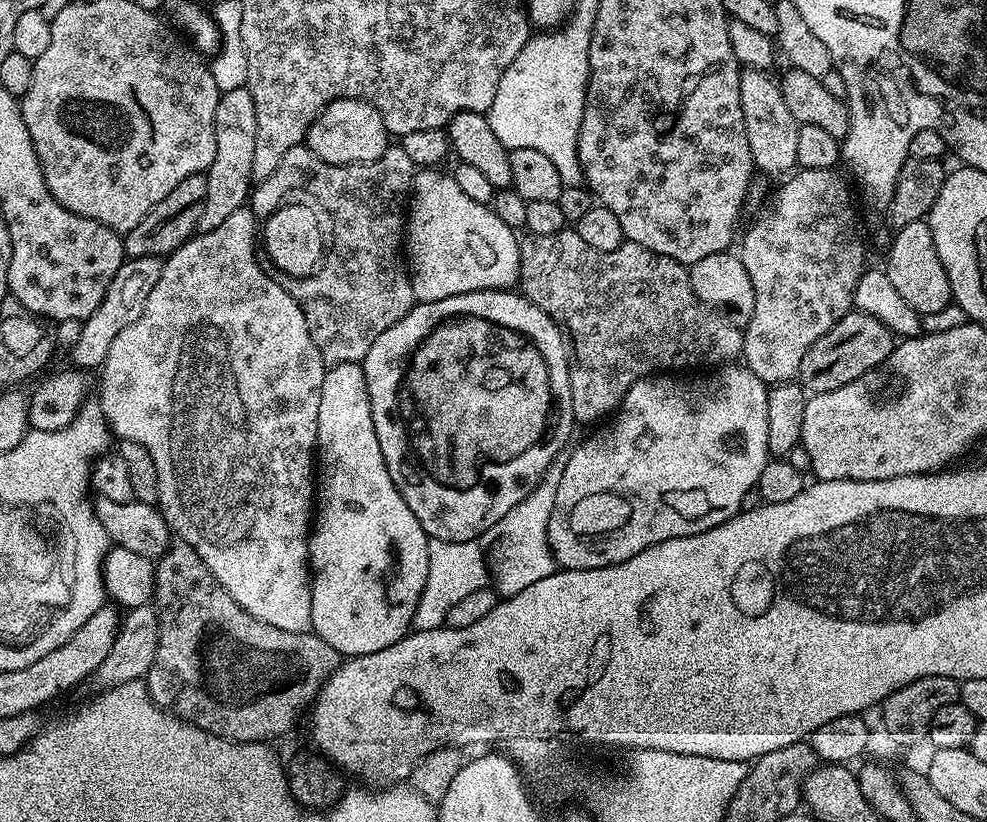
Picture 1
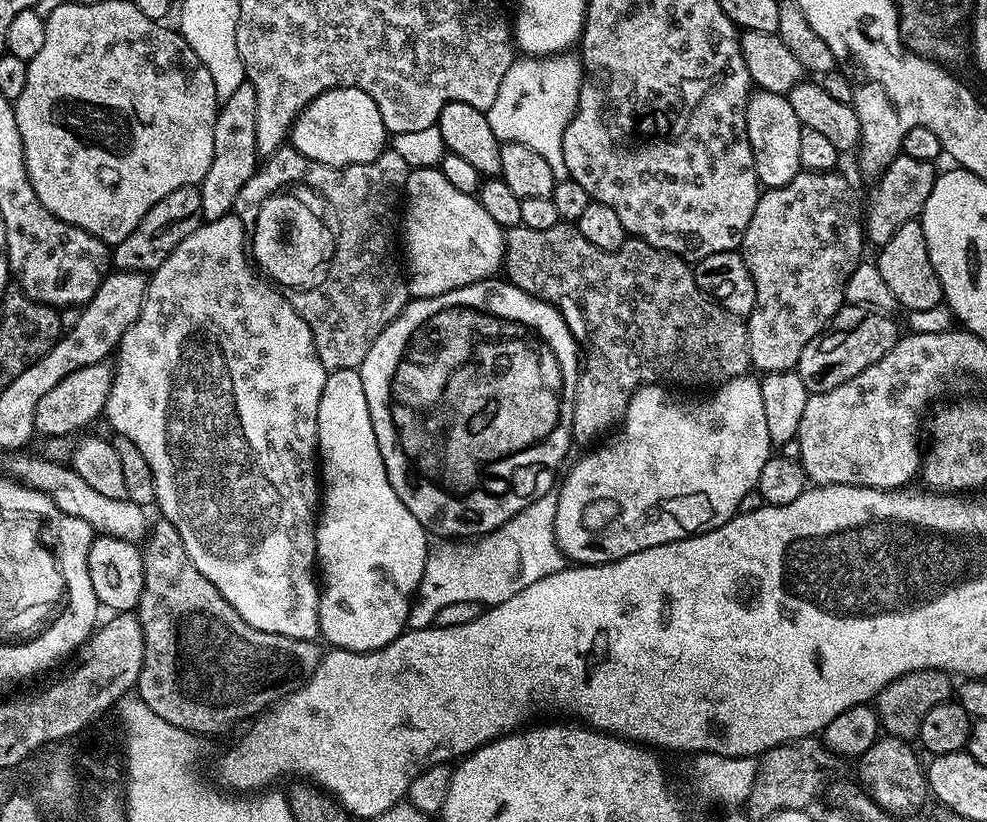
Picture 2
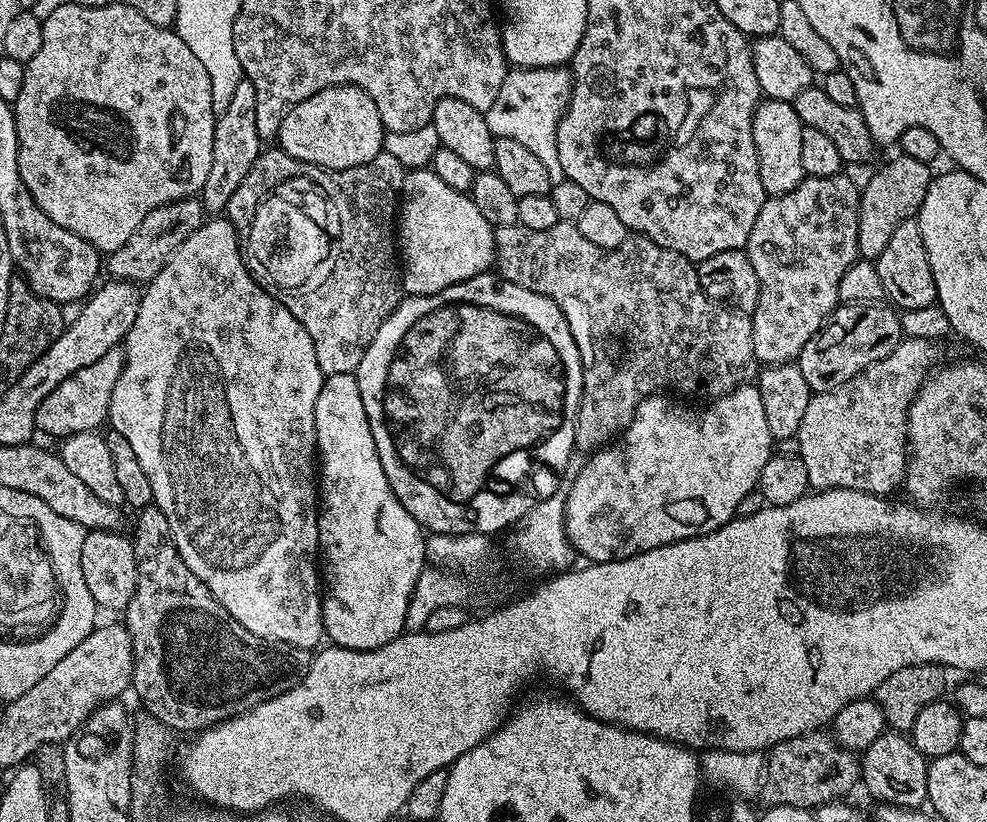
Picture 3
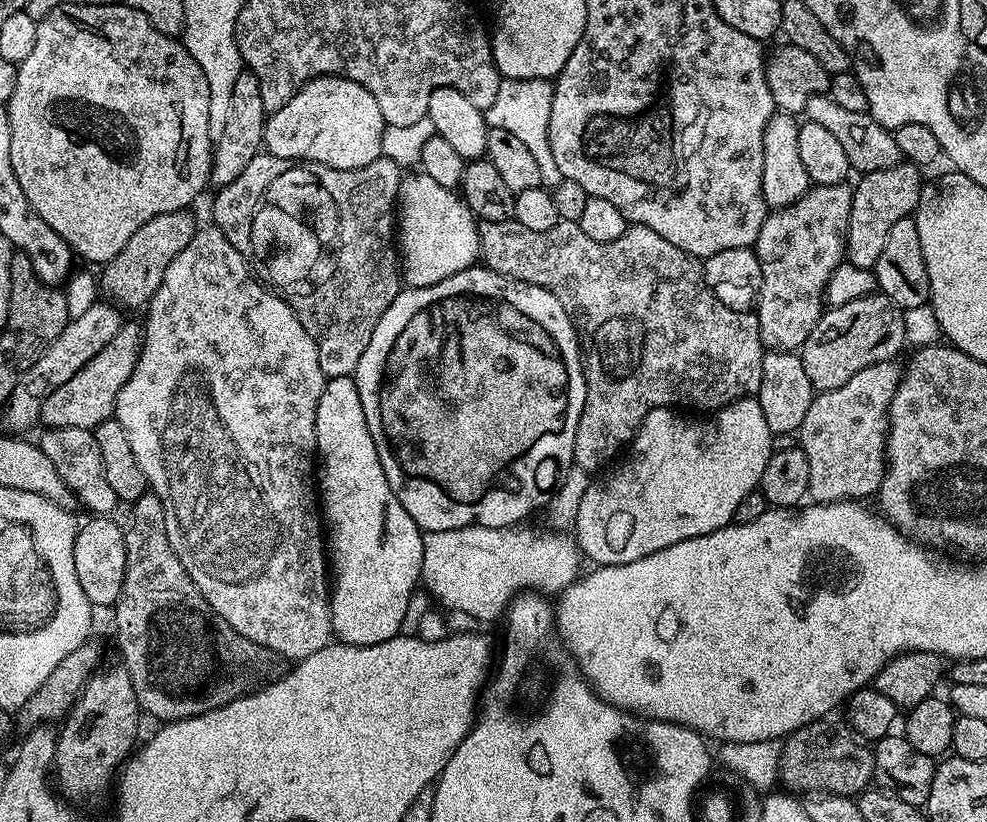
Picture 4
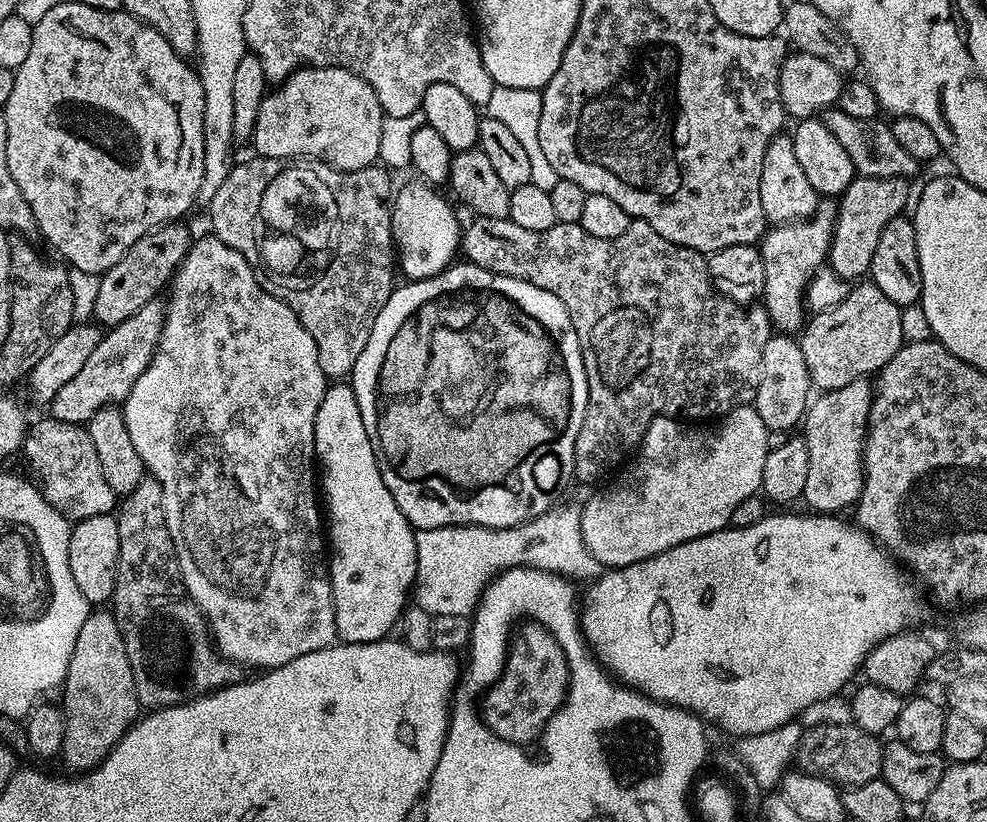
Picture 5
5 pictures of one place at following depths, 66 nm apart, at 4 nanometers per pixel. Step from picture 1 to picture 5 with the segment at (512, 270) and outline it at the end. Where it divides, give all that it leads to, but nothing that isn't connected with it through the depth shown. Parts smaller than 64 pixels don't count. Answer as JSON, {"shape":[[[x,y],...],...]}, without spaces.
{"shape":[[[423,182],[404,184],[395,189],[392,197],[392,242],[395,255],[398,257],[398,268],[405,272],[408,280],[425,280],[444,272],[457,259],[460,252],[461,217],[456,217],[454,209],[448,205],[444,196],[439,196],[433,185]]]}

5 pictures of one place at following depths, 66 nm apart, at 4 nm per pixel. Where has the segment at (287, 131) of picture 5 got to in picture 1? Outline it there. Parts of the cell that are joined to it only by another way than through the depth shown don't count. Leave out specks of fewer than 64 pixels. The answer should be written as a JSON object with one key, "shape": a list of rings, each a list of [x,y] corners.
{"shape":[[[331,100],[310,126],[306,143],[318,158],[331,164],[361,164],[382,158],[390,146],[390,133],[373,104],[365,100]]]}

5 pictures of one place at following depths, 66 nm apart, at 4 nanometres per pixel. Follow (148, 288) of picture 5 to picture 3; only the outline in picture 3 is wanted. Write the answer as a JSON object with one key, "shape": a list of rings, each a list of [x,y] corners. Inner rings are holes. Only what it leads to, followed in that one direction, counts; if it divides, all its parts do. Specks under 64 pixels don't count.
{"shape":[[[187,196],[181,200],[175,200],[169,204],[158,206],[158,210],[150,210],[146,218],[142,218],[138,230],[118,246],[118,250],[107,253],[106,272],[109,277],[117,280],[131,280],[137,286],[147,285],[148,281],[155,278],[158,270],[166,266],[168,257],[204,225],[206,219],[206,209],[196,196]],[[109,272],[109,273],[108,273]]]}

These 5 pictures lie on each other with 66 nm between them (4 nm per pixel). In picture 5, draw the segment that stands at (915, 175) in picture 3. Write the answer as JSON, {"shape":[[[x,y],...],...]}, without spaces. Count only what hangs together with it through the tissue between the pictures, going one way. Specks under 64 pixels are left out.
{"shape":[[[857,175],[850,182],[850,186],[838,200],[827,267],[833,268],[842,279],[849,282],[859,281],[869,275],[874,262],[874,250],[878,250],[878,238],[882,238],[882,230],[886,230],[886,222],[901,215],[909,207],[908,184],[909,181],[903,176],[874,178]]]}

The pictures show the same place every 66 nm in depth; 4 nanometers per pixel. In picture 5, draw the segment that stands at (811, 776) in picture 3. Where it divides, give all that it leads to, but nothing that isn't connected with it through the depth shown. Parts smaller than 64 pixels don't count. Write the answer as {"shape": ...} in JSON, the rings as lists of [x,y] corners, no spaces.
{"shape":[[[816,724],[800,737],[798,764],[805,772],[826,774],[827,779],[845,789],[881,779],[885,745],[857,724]]]}

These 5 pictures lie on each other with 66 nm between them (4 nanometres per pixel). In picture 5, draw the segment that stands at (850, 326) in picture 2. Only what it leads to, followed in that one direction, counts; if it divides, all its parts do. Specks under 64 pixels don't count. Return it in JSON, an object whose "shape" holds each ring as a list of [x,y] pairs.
{"shape":[[[860,282],[849,287],[846,298],[834,310],[815,313],[799,337],[802,358],[806,358],[806,370],[813,385],[820,390],[841,388],[879,373],[906,343],[900,310],[876,284]]]}

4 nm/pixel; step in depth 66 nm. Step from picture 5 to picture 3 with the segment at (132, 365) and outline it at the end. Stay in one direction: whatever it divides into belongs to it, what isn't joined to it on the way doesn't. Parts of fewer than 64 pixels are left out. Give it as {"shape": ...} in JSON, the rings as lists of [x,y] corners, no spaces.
{"shape":[[[117,346],[106,350],[98,362],[78,370],[66,382],[54,386],[46,398],[42,398],[42,406],[36,411],[36,432],[45,432],[48,436],[63,438],[73,436],[79,432],[94,432],[103,425],[108,418],[110,406],[110,394],[114,394],[114,382],[124,369],[124,349]]]}

